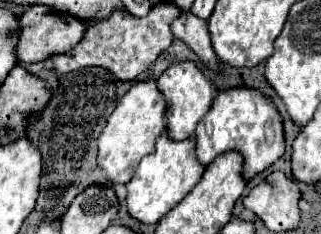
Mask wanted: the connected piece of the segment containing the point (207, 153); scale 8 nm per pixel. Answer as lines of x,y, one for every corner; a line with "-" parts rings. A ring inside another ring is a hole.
233,88
223,90
215,98
209,112
199,120
195,128
195,150
197,160
207,166
215,156
225,152
237,152
243,156
243,178
249,182
263,170
267,170
275,160
285,152
281,116
273,102
265,98
259,90
251,88

